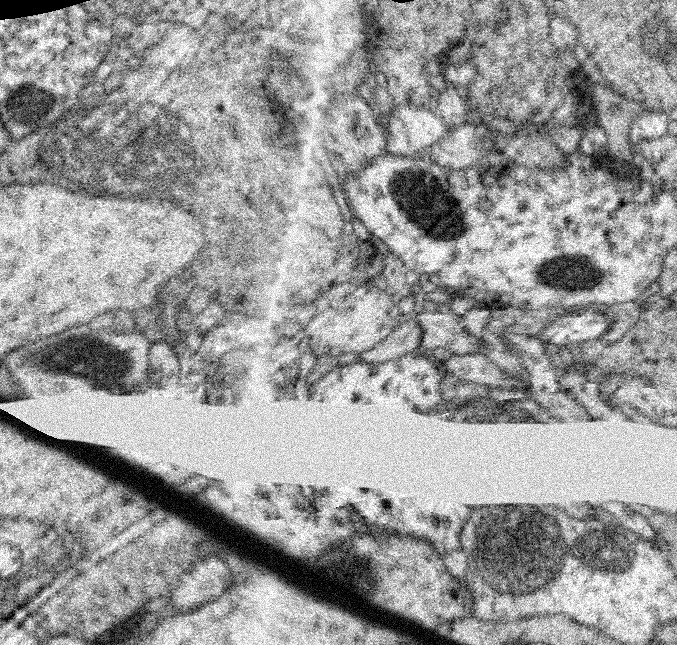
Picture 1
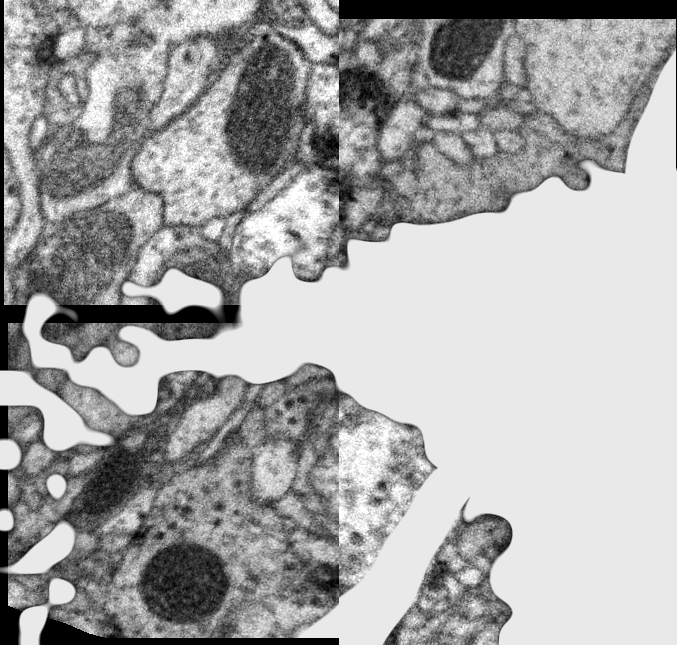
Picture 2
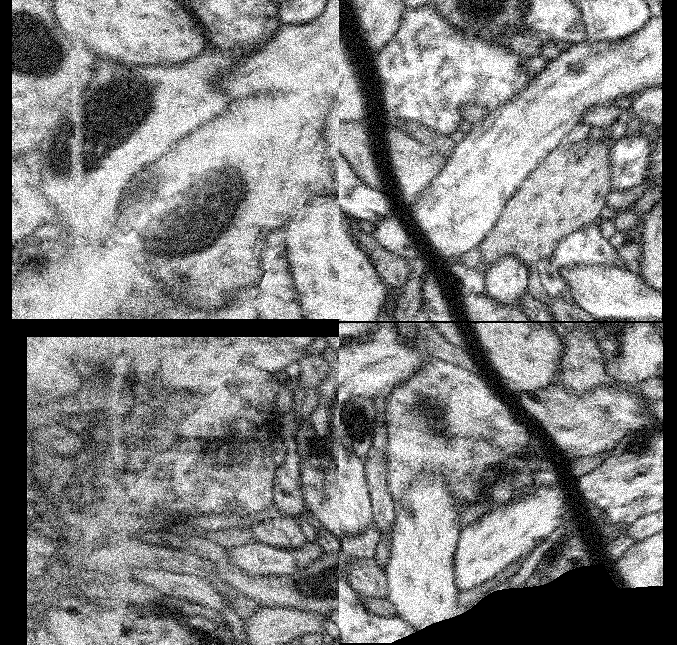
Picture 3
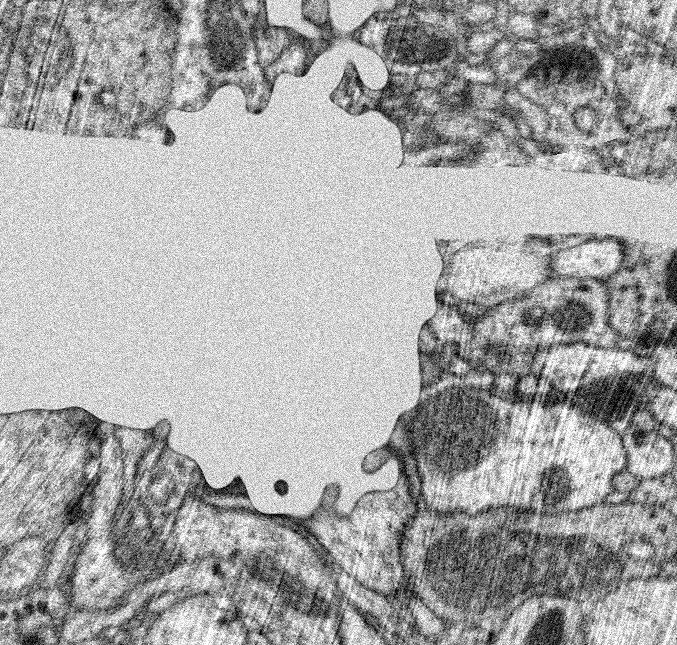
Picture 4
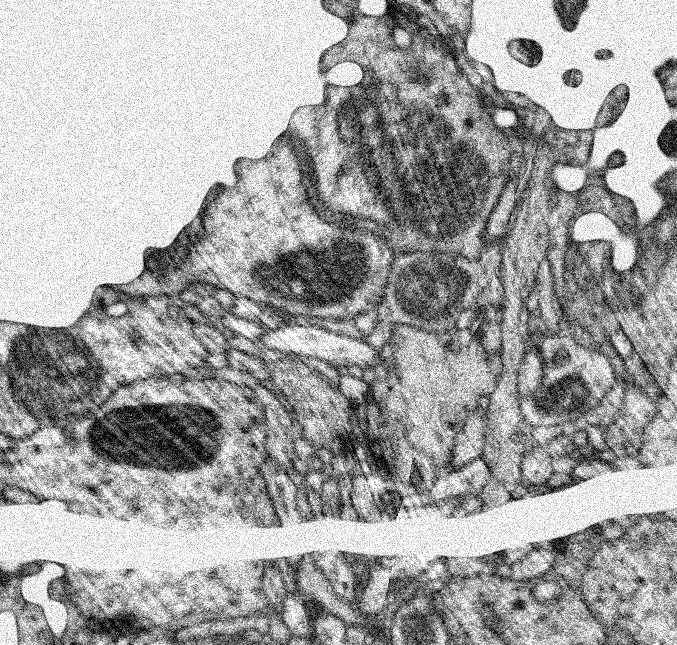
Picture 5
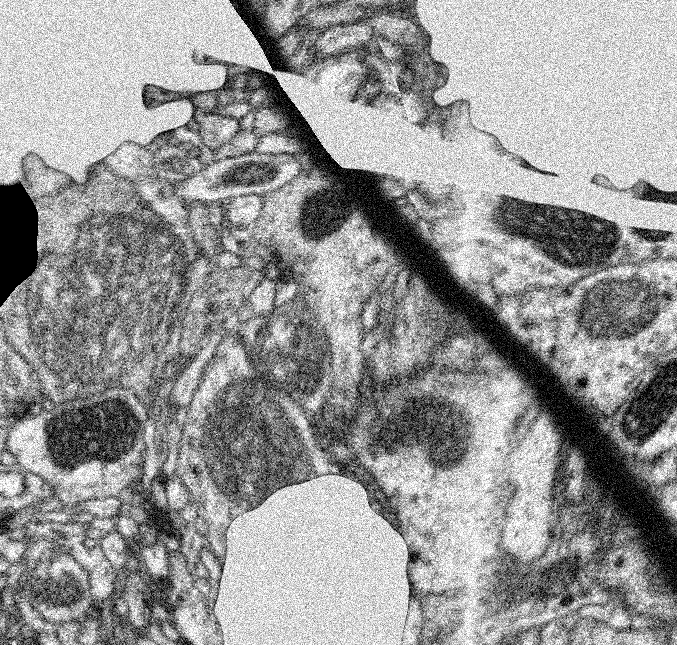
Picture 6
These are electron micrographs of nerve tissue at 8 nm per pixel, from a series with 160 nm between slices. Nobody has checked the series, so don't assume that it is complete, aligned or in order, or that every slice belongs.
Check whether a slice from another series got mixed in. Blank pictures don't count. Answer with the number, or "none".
3

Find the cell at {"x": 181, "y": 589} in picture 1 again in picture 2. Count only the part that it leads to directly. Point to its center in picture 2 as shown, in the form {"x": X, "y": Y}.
{"x": 318, "y": 11}

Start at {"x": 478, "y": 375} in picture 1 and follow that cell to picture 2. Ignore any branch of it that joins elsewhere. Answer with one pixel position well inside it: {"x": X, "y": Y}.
{"x": 200, "y": 421}

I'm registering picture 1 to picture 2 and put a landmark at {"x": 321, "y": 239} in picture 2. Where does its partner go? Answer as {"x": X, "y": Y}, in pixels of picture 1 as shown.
{"x": 374, "y": 368}

